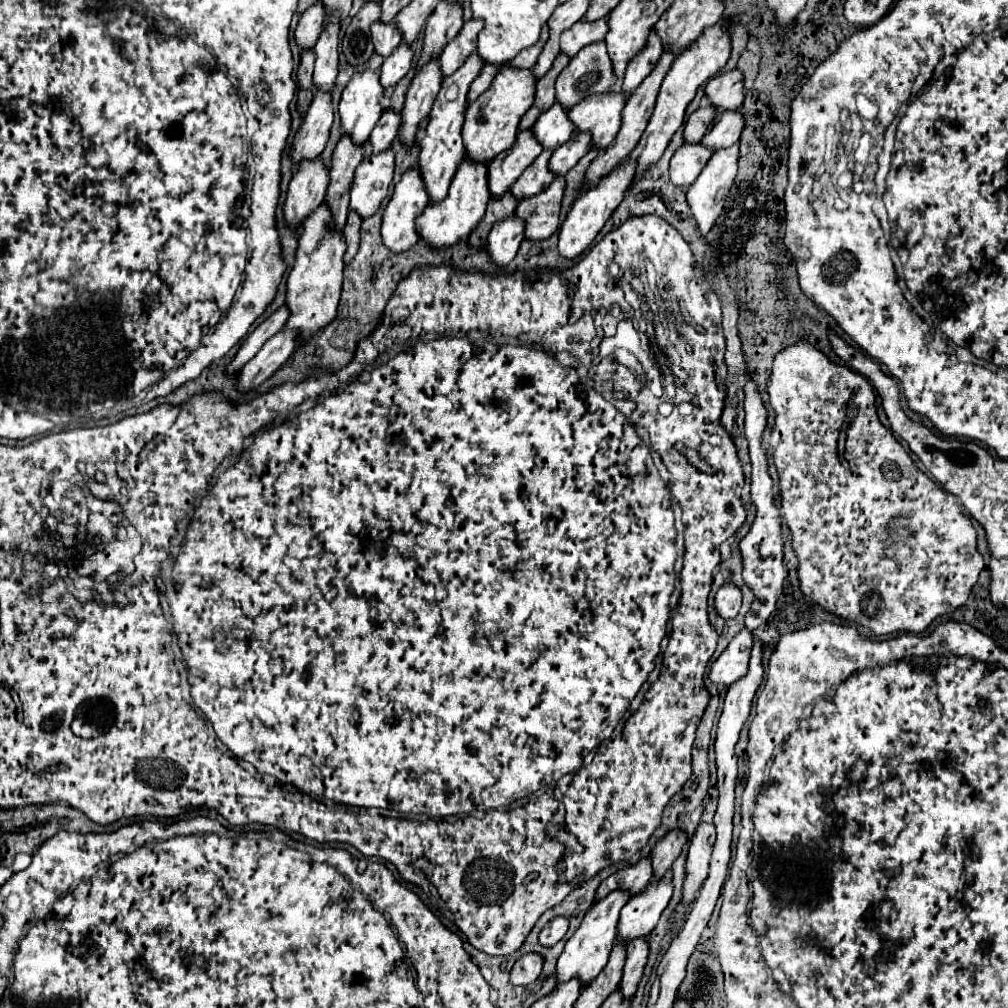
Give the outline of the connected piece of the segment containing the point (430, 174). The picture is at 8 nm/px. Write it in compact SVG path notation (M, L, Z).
M474 51L474 55L470 55L466 59L466 63L454 71L454 75L444 77L442 81L442 89L434 101L434 107L430 109L430 121L426 127L426 135L420 143L420 159L418 159L418 167L422 171L422 179L426 183L430 201L432 199L444 199L450 181L454 177L454 171L458 167L458 163L464 159L464 143L462 143L462 123L464 123L464 113L466 113L466 101L468 101L468 91L472 81L478 77L478 73L484 67L484 59L478 55L478 51Z

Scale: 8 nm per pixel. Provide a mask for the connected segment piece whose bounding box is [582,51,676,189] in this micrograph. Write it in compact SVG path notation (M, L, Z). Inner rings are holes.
M664 51L662 57L658 59L658 63L654 65L652 73L650 73L650 75L636 87L636 91L628 97L628 103L626 103L626 107L624 107L624 111L622 111L622 127L620 127L620 131L618 131L614 143L612 143L610 147L606 147L606 149L592 161L592 165L590 165L588 173L586 173L586 183L584 183L582 189L588 189L588 187L590 187L592 183L596 183L602 175L610 173L612 167L616 167L620 161L624 161L624 159L630 155L630 151L638 145L638 141L640 141L640 137L642 137L642 133L644 133L644 129L646 129L646 125L648 125L648 119L650 119L650 115L652 115L652 111L654 111L654 103L656 103L656 97L658 97L658 89L660 89L664 77L666 77L668 69L672 67L674 59L676 59L676 57L674 57L672 51Z

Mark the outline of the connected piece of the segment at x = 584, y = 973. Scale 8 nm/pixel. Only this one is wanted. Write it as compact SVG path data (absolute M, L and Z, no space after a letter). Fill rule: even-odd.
M616 889L610 895L606 895L604 899L596 901L584 915L580 927L576 929L576 933L566 941L564 951L558 959L558 981L566 983L568 979L572 979L574 975L580 977L580 983L586 985L590 983L608 963L608 955L612 951L612 945L616 941L618 935L618 919L620 919L620 909L624 907L624 903L628 903L630 899L630 891L624 889Z

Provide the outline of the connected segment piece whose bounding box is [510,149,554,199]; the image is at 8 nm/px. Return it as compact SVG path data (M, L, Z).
M544 149L538 155L538 159L534 159L534 163L514 183L514 187L510 187L510 191L514 193L516 199L524 199L524 197L530 197L530 195L538 195L540 191L544 191L550 185L550 181L554 179L552 171L548 169L550 157L552 157L552 149Z

